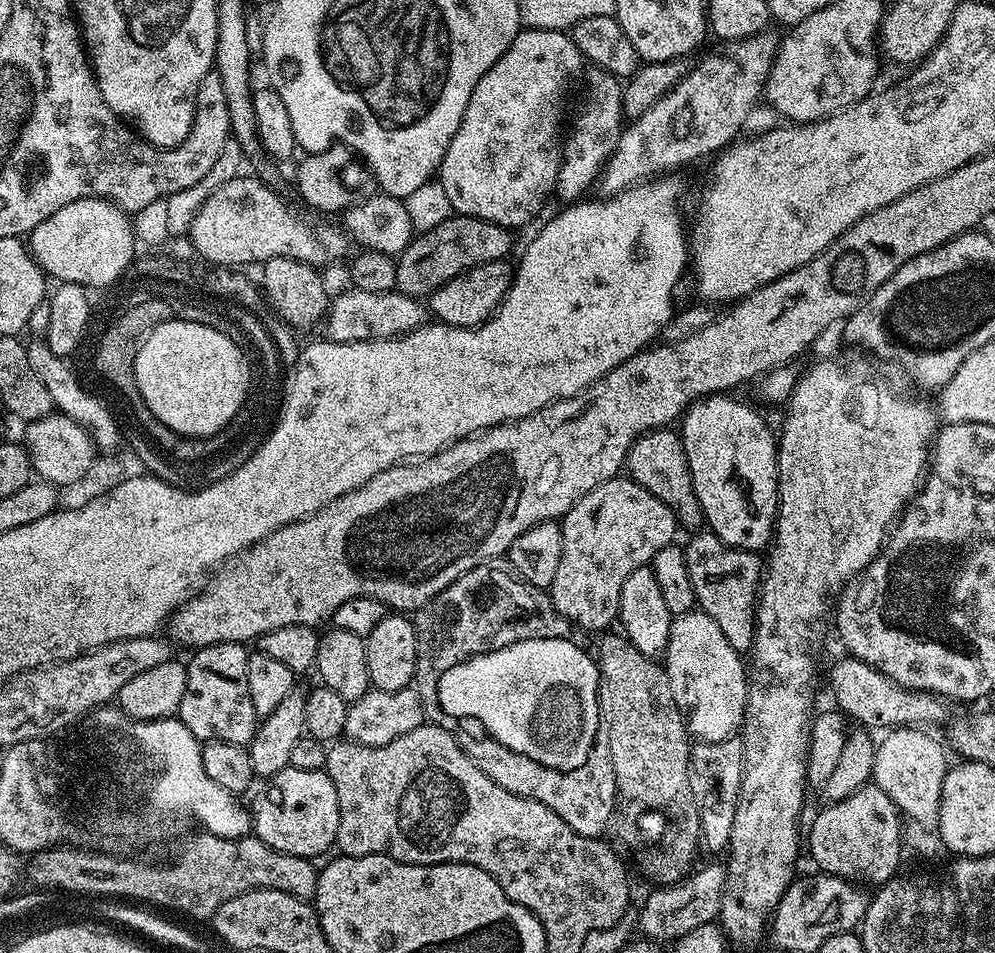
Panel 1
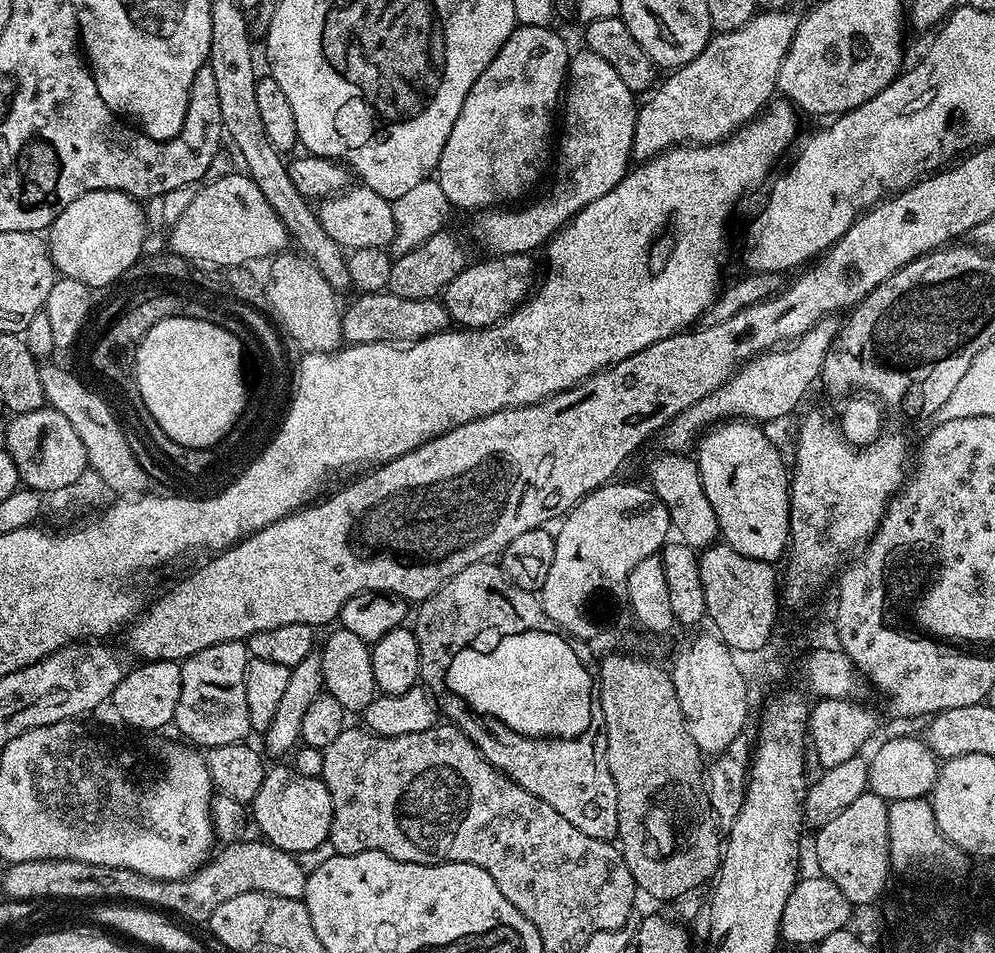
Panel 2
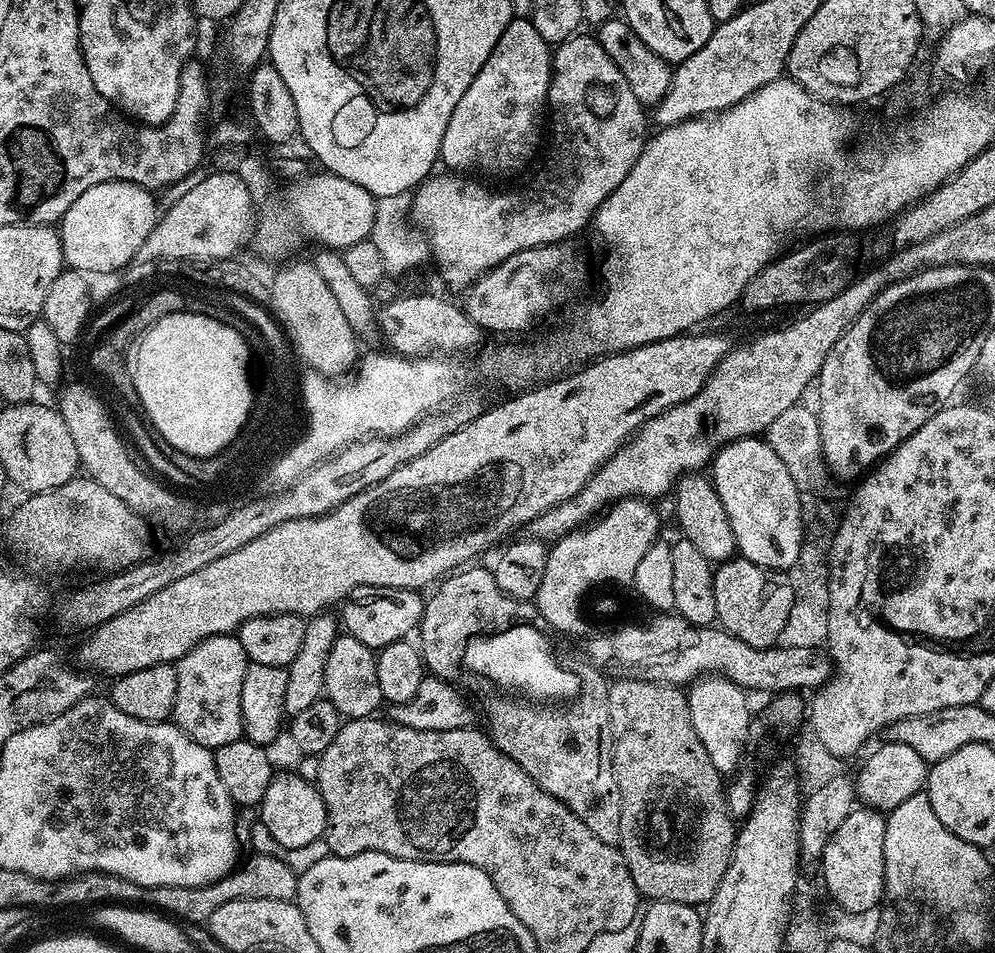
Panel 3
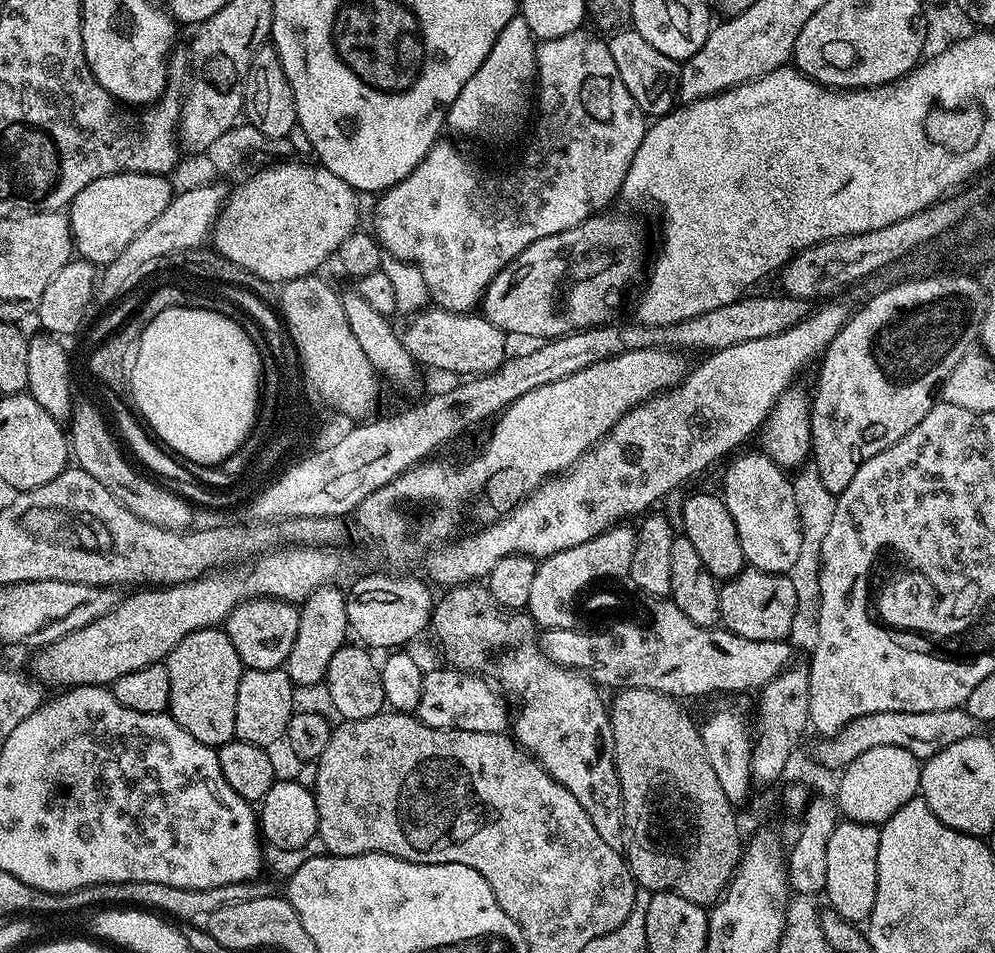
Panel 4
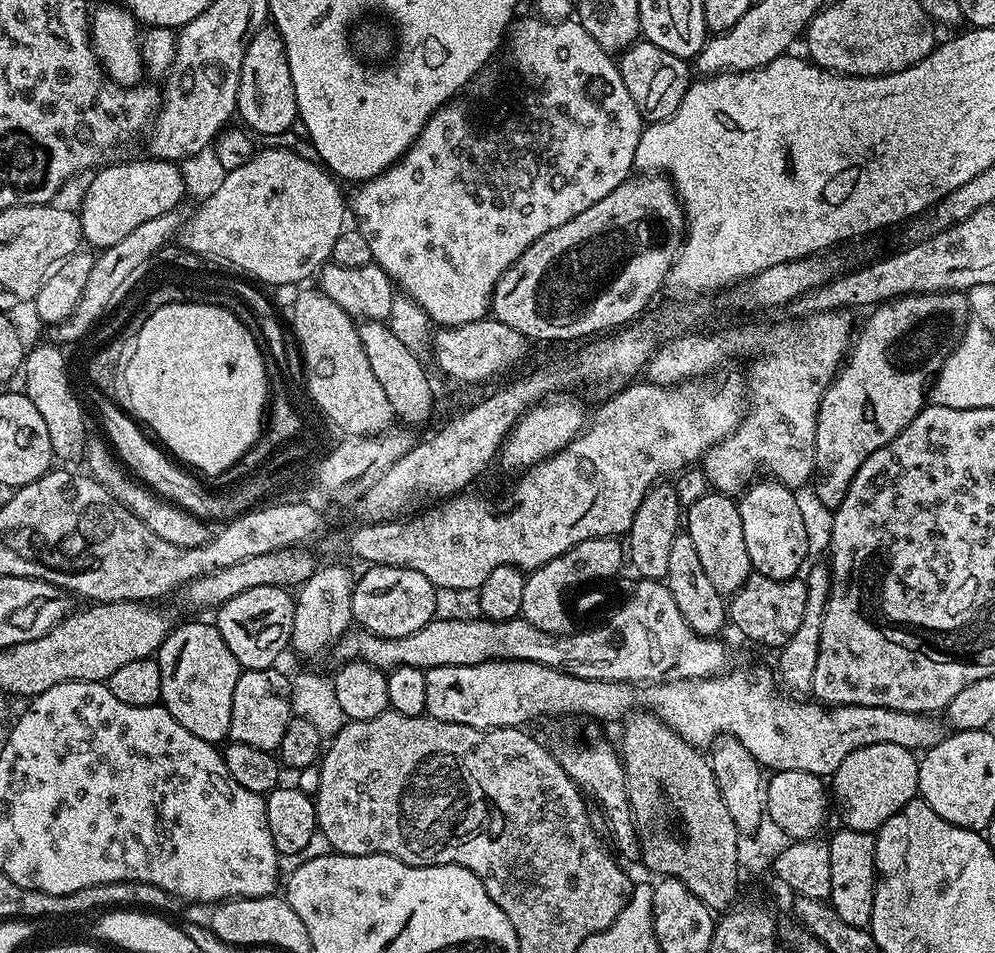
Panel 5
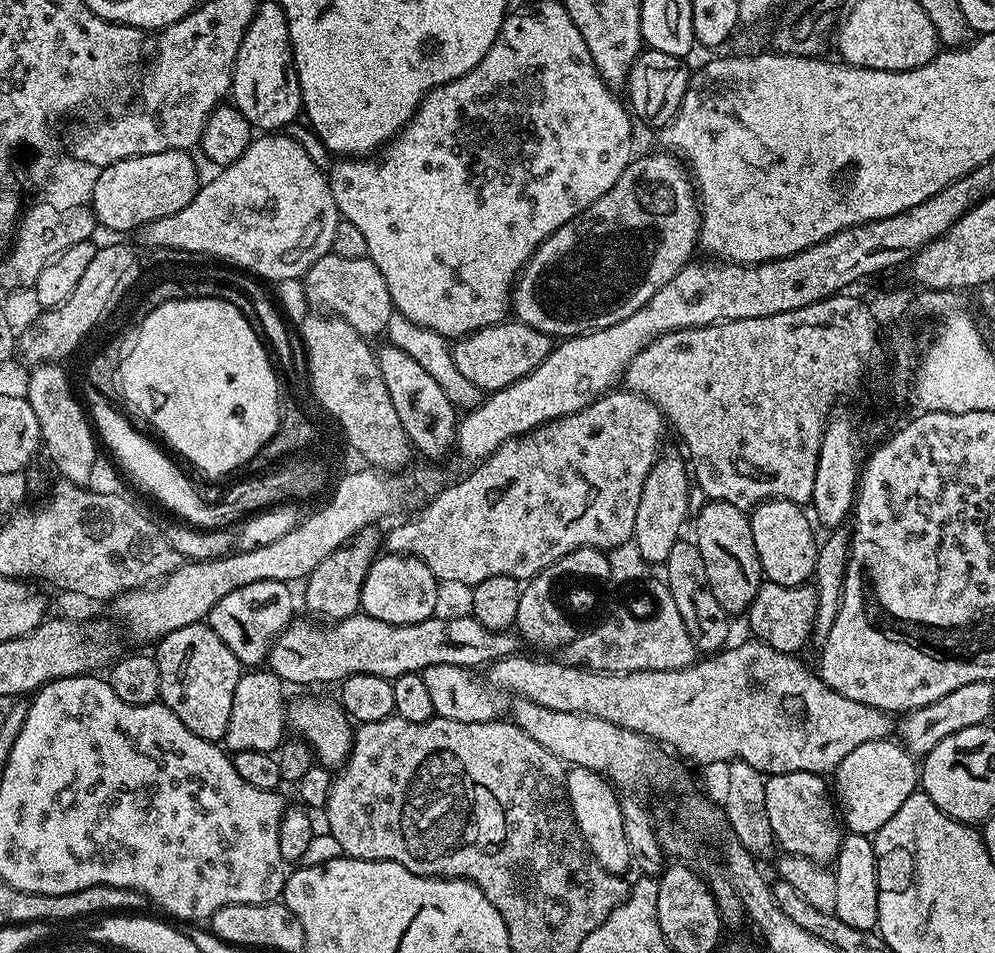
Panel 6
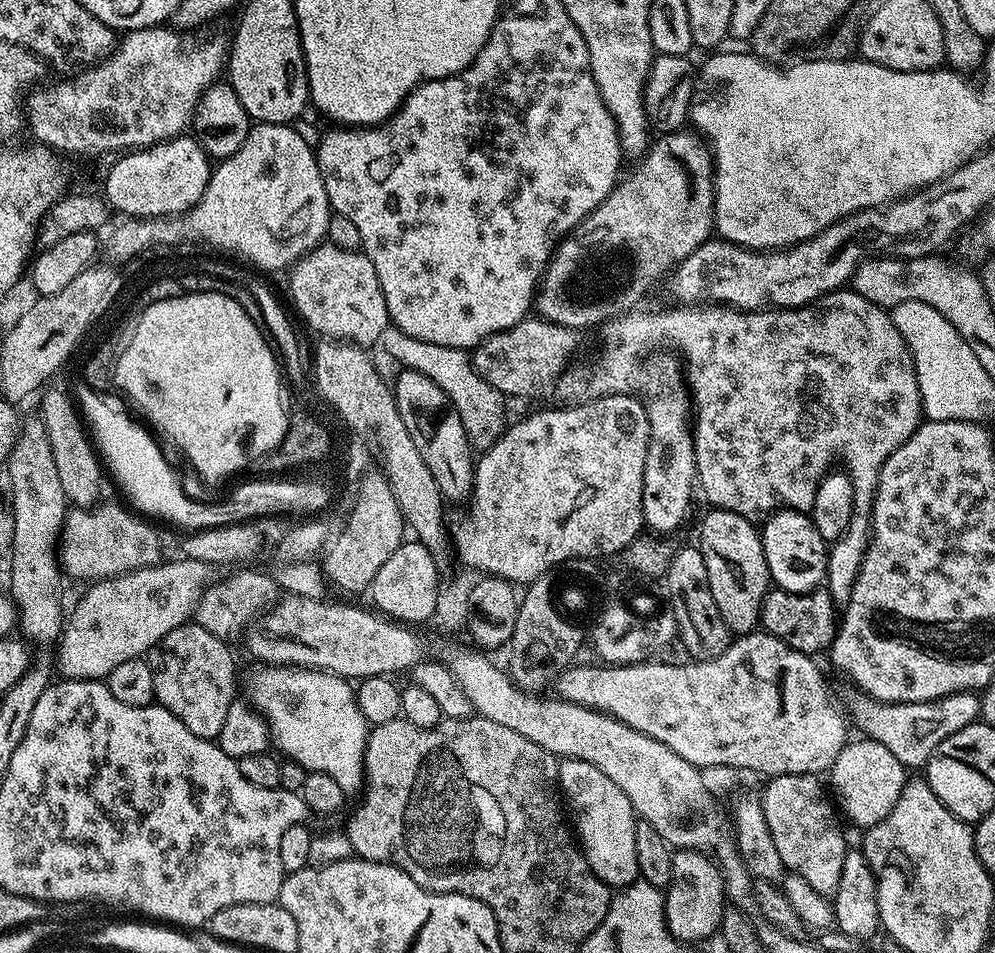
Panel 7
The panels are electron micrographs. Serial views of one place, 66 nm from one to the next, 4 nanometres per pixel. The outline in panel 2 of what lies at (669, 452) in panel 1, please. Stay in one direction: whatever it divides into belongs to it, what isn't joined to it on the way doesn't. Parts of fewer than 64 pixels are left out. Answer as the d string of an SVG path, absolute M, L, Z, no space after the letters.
M688 454L663 455L649 466L647 483L666 506L675 535L697 550L717 543L720 536L718 518L714 514L714 506L710 506L710 498L706 498L706 490L702 490L702 478L695 459Z

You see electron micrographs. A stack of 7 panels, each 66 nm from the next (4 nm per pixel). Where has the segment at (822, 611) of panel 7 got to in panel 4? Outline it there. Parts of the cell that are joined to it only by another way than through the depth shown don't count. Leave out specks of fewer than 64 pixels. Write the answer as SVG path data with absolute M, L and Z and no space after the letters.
M745 567L720 588L720 618L723 627L747 640L783 640L789 635L794 622L798 596L788 574L763 572Z

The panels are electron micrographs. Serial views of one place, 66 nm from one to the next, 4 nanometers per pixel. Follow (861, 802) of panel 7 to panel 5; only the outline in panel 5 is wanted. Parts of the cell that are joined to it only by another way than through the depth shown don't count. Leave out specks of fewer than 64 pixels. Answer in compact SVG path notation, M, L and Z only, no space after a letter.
M893 743L860 747L833 773L832 794L841 808L843 825L859 832L876 832L902 806L915 799L919 761L908 748Z

